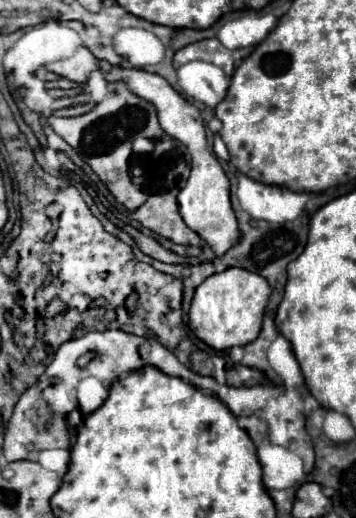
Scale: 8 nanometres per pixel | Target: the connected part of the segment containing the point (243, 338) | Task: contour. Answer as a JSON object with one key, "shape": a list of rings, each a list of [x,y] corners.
{"shape":[[[226,268],[220,274],[208,276],[196,288],[188,312],[190,330],[214,350],[246,346],[260,334],[268,298],[270,298],[270,284],[266,278],[260,278],[260,274],[254,274],[244,268]]]}

